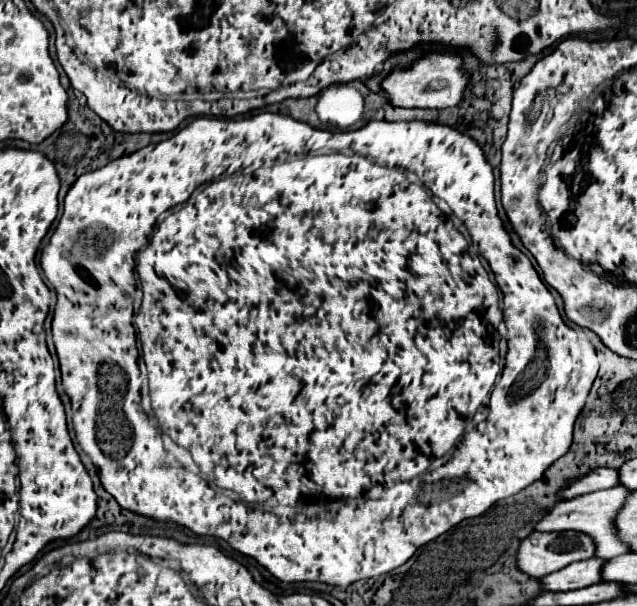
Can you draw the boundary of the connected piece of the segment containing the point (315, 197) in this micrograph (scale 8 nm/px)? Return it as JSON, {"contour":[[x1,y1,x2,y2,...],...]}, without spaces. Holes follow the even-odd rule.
{"contour":[[259,113,259,115,253,115,253,117,245,117,245,119,219,119,219,117,197,117,197,119,193,119,193,121,191,121,191,123,187,123,187,125,185,125,185,127,181,127,181,129,179,129,179,131,177,131,177,133,175,133,175,135,173,135,173,137,169,137,169,139,165,139,165,141,161,141,161,143,157,143,157,145,147,145,147,147,145,147,145,149,141,149,141,151,135,151,135,153,133,153,133,155,125,155,125,157,121,157,121,159,117,159,117,161,113,161,113,163,109,163,109,165,107,165,107,167,101,167,101,169,97,169,97,171,91,171,91,173,85,173,85,175,81,175,81,177,79,177,79,179,77,179,77,181,75,181,75,183,73,183,73,187,71,187,71,189,69,189,69,193,67,193,67,197,65,197,65,211,63,211,63,217,61,217,61,221,59,221,59,225,57,225,57,229,55,229,55,233,53,233,53,237,51,237,51,241,49,241,49,245,47,245,47,247,45,247,45,249,43,249,43,253,41,253,41,261,43,261,43,271,45,271,45,275,47,275,47,279,49,279,49,281,51,281,51,285,53,285,53,287,55,287,55,291,57,291,57,307,55,307,55,315,53,315,53,343,55,343,55,349,57,349,57,357,59,357,59,369,61,369,61,383,63,383,63,389,65,389,65,393,67,393,67,395,69,395,69,399,71,399,71,405,73,405,73,425,75,425,75,433,77,433,77,435,75,435,75,437,77,437,77,443,79,443,79,445,81,445,81,449,83,449,83,451,85,451,85,453,87,453,87,455,89,455,89,457,91,457,91,461,93,461,93,463,95,463,95,467,97,467,97,471,99,471,99,479,101,479,101,485,103,485,103,487,105,487,105,491,107,491,107,493,111,493,111,495,113,495,113,497,115,497,115,501,117,501,117,503,119,503,119,505,121,505,121,507,123,507,123,509,127,509,127,511,133,511,133,513,137,513,137,515,145,515,145,517,151,517,151,519,155,519,155,521,173,521,173,523,179,523,179,525,183,525,183,527,187,527,187,529,191,529,191,531,193,531,193,533,195,533,195,535,203,535,203,537,205,537,205,535,211,535,211,537,219,537,219,539,225,539,225,541,227,541,227,543,229,543,229,545,231,545,231,549,235,549,235,551,239,551,239,553,241,553,241,555,247,555,247,557,253,557,253,559,255,559,255,561,257,561,257,563,259,563,259,565,263,565,263,567,265,567,265,569,267,569,267,571,269,571,269,573,271,573,271,575,273,575,273,577,275,577,275,579,279,579,279,581,283,581,283,583,299,583,299,581,319,581,319,583,327,583,327,585,337,585,337,587,347,587,347,585,351,585,351,583,355,583,355,581,359,581,359,579,371,579,371,577,379,577,379,575,385,575,385,573,389,573,389,571,393,571,393,569,397,569,397,567,401,567,401,565,403,565,403,563,405,563,405,561,407,561,407,559,409,559,409,557,411,557,411,555,413,555,413,553,415,553,415,551,417,551,417,549,419,549,419,547,421,547,421,545,425,545,425,543,429,543,429,541,433,541,433,539,437,539,437,537,439,537,439,535,443,535,443,533,445,533,445,531,447,531,447,529,451,529,451,527,453,527,453,525,457,525,457,523,461,523,461,521,463,521,463,519,471,519,471,517,479,517,479,515,481,515,481,513,485,513,485,511,487,511,487,509,489,509,489,507,491,507,491,505,493,505,493,503,497,503,497,501,501,501,501,499,505,499,505,497,511,497,511,495,515,495,515,493,519,493,519,491,521,491,521,489,525,489,525,487,527,487,527,485,531,485,531,483,533,483,533,481,537,481,537,479,541,479,541,475,543,475,543,473,545,473,545,469,547,469,547,467,549,467,549,465,553,465,553,463,555,463,555,461,557,461,557,459,559,459,559,457,561,457,561,455,565,455,565,453,567,453,567,451,569,451,569,447,571,447,571,437,573,437,573,423,575,423,575,419,577,419,577,415,579,415,579,413,581,413,581,409,583,409,583,405,585,405,585,399,587,399,587,395,589,395,589,389,591,389,591,385,593,385,593,381,595,381,595,377,597,377,597,369,599,369,599,361,597,361,597,355,595,355,595,349,593,349,593,345,591,345,591,343,589,343,589,339,587,339,587,335,585,335,585,333,583,333,583,331,581,331,581,329,573,329,573,327,567,327,567,325,565,325,565,323,563,323,563,319,561,319,561,313,559,313,559,309,557,309,557,305,555,305,555,299,553,299,553,295,551,295,551,293,549,293,549,289,547,289,547,287,545,287,545,283,543,283,543,281,541,281,541,277,539,277,539,273,537,273,537,271,535,271,535,267,533,267,533,265,531,265,531,261,529,261,529,257,527,257,527,255,525,255,525,253,521,253,521,251,519,251,519,249,517,249,517,247,515,247,515,245,513,245,513,243,512,243,512,242,511,242,511,237,509,237,509,233,507,233,507,231,505,231,505,227,503,227,503,221,501,221,501,219,499,219,499,215,497,215,497,207,495,207,495,197,493,197,493,167,491,167,491,165,489,165,489,163,487,163,487,159,485,159,485,155,483,155,483,151,481,151,481,147,479,147,479,145,477,145,477,143,475,143,475,141,473,141,473,139,471,139,471,137,467,137,467,135,463,135,463,133,459,133,459,131,455,131,455,129,451,129,451,127,447,127,447,125,439,125,439,123,430,123,430,122,424,122,424,121,417,121,417,120,415,120,415,121,395,121,395,123,387,123,387,121,371,121,371,123,367,123,367,125,365,125,365,127,361,127,361,129,357,129,357,131,347,131,347,133,334,133,334,132,330,132,330,131,327,131,327,130,323,130,323,131,321,131,321,129,313,129,313,127,311,127,311,125,307,125,307,123,301,123,301,121,295,121,295,119,291,119,291,117,285,117,285,115,275,115,275,113],[181,201,187,201,187,203,185,203,185,205,183,205,183,207,181,207,181,209,177,209,177,211,173,211,173,213,171,213,171,215,167,215,167,217,165,217,165,219,163,219,163,221,161,221,161,223,159,223,159,225,157,225,157,227,155,227,155,231,153,231,153,225,155,225,155,221,157,221,157,217,159,217,159,215,161,215,161,213,165,213,165,211,167,211,167,209,171,209,171,207,173,207,173,205,181,205],[87,229,95,229,95,247,93,247,93,245,91,245,91,231,87,231],[471,239,473,239,473,243,475,243,475,245,477,245,477,249,479,249,479,253,481,253,481,255,483,255,483,257,485,257,485,259,487,259,487,261,488,261,488,263,489,263,489,265,486,265,486,266,485,266,485,267,483,267,483,265,481,265,481,261,480,261,480,259,479,259,479,257,478,257,478,255,477,255,477,254,475,254,475,253,473,253,473,252,474,252,474,251,475,251,475,250,474,250,474,246,473,246,473,244,472,244,472,240,471,240],[133,253,137,253,137,267,135,267,135,271,137,271,137,277,139,277,139,281,141,281,141,285,143,285,143,303,141,303,141,311,139,311,139,315,137,315,137,327,139,327,139,335,141,335,141,343,143,343,143,359,145,359,145,365,147,365,147,377,149,377,149,388,148,388,148,383,147,383,147,379,146,379,146,376,145,376,145,375,144,375,144,374,142,374,142,372,141,372,141,371,140,371,140,368,139,368,139,357,140,357,140,354,139,354,139,351,138,351,138,350,137,350,137,348,136,348,136,340,137,340,137,337,136,337,136,329,135,329,135,328,134,328,134,324,133,324,133,321,134,321,134,317,133,317,133,295,135,295,135,293,133,293],[494,275,495,275,495,283,497,283,497,287,499,287,499,289,501,289,501,291,503,291,503,302,499,302,499,293,497,293,497,287,495,287,495,285,493,285,493,283,491,283,491,280,492,280,492,281,494,281],[441,307,443,307,443,309,445,309,445,317,441,317,441,321,439,321,439,313,441,313],[421,327,425,327,425,335,417,335,417,333,419,333,419,329,421,329],[500,332,504,332,504,333,503,333,503,335,507,335,507,337,505,337,505,339,507,339,507,355,505,355,505,365,503,365,503,369,501,369,501,367,499,367,499,333,500,333],[487,393,491,393,491,403,489,403,489,405,488,405,488,412,489,412,489,413,488,413,488,415,487,415,487,418,486,418,486,419,485,419,485,421,482,421,482,422,481,422,481,423,479,423,479,425,475,425,475,427,473,427,473,431,469,431,469,433,465,433,465,437,463,437,463,439,461,439,461,443,459,443,459,445,457,445,457,447,455,447,455,453,453,453,453,457,451,457,451,459,449,459,449,461,447,461,447,463,445,463,445,465,443,465,443,467,439,467,439,469,435,469,435,471,433,471,433,473,431,473,431,477,427,477,427,475,425,475,425,477,419,477,419,475,421,475,421,473,425,473,425,471,427,471,427,469,429,469,429,465,431,465,431,461,433,461,433,459,437,459,437,457,443,457,443,455,445,455,445,453,447,453,447,451,449,451,449,445,455,445,455,443,457,443,457,441,459,441,459,437,461,437,461,435,463,435,463,431,465,431,465,425,467,425,467,421,469,421,469,419,471,419,471,417,473,417,473,413,475,413,475,411,477,411,477,409,479,409,479,405,481,405,481,403,483,403,483,399,485,399,485,397,487,397],[397,489,399,489,399,495,397,495,397,497,385,497,385,493,395,493,395,491,397,491]]}

